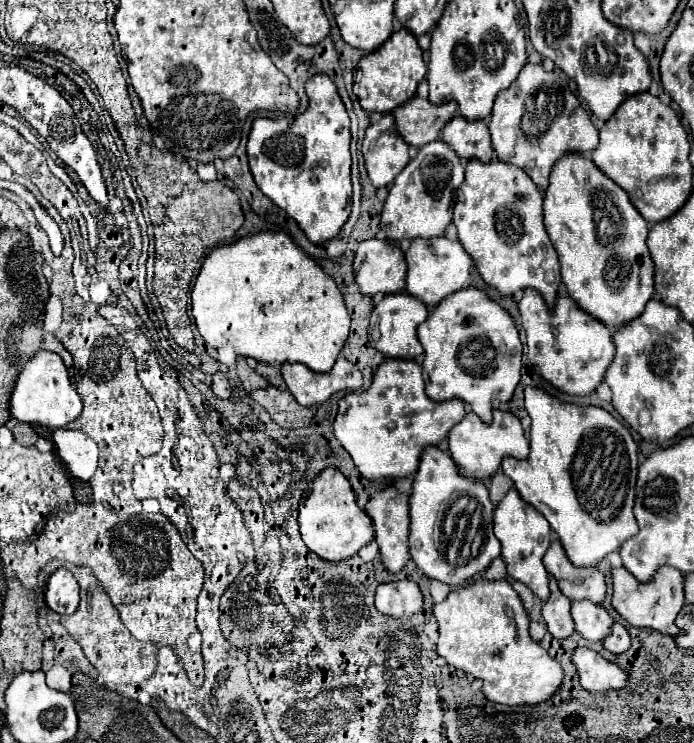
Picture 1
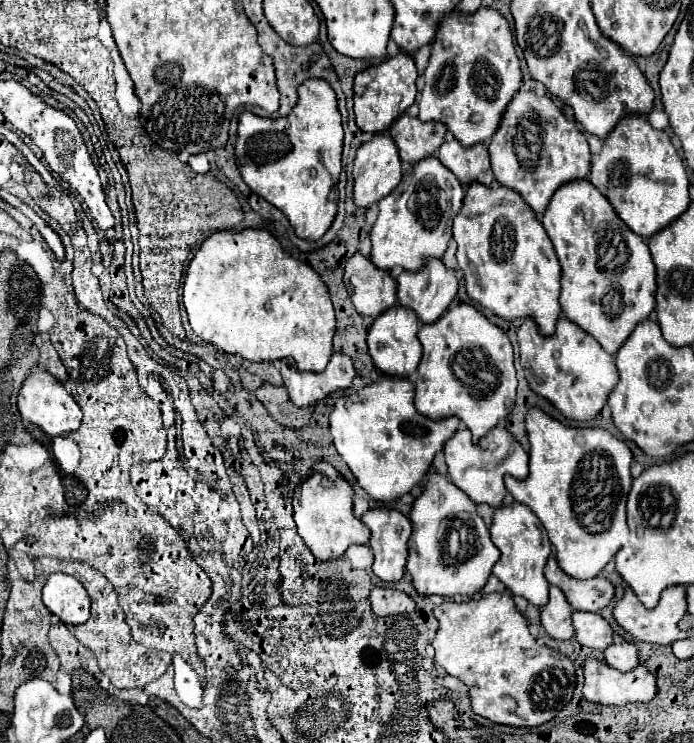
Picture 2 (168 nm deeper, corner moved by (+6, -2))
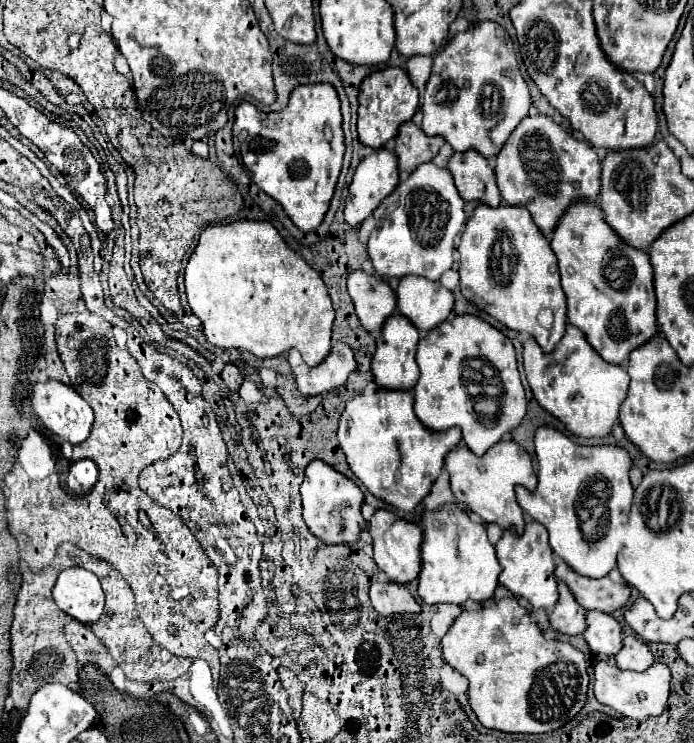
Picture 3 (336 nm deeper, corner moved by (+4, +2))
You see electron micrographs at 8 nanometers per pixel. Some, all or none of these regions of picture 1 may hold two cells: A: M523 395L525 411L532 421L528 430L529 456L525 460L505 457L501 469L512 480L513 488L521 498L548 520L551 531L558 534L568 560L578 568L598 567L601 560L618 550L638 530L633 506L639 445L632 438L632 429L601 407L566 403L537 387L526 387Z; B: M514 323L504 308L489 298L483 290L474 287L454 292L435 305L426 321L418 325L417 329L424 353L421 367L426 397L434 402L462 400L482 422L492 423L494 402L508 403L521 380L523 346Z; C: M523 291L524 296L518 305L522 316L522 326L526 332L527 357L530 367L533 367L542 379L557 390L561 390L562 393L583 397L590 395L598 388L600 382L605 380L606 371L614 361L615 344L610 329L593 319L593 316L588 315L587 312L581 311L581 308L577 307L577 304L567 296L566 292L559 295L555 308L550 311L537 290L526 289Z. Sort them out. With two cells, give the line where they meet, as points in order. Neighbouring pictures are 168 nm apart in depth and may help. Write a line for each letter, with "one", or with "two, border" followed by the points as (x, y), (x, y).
A: one
B: one
C: one

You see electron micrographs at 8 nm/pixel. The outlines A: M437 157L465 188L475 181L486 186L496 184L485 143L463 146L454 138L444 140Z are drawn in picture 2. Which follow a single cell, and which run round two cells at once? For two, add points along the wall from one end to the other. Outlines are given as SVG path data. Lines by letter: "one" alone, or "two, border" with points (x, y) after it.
A: one

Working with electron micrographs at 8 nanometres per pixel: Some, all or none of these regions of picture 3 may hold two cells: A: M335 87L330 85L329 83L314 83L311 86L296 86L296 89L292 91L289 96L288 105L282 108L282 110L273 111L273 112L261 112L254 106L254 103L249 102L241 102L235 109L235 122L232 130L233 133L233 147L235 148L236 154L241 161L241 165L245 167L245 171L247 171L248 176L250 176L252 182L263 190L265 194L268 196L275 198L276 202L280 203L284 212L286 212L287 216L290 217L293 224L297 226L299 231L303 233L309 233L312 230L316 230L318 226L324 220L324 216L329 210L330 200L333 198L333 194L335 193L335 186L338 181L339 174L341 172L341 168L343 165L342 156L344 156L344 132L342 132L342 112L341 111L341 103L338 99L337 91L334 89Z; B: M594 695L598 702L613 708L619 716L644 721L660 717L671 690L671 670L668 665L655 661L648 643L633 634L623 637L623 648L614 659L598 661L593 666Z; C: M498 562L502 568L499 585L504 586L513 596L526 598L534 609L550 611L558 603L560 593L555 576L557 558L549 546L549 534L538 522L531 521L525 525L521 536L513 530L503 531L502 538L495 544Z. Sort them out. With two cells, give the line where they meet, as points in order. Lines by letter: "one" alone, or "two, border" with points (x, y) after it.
A: one
B: two, border (613, 659), (621, 669), (634, 671), (643, 671), (655, 661)
C: one

